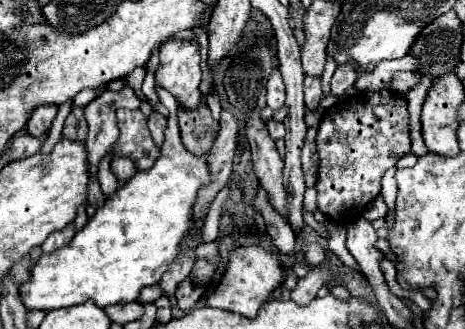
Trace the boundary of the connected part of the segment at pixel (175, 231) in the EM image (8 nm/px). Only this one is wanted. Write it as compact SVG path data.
M157 85L155 90L169 111L159 158L149 170L137 172L125 186L117 188L67 246L37 260L31 268L31 278L19 286L19 296L27 310L49 312L83 304L89 298L99 308L121 300L137 300L141 288L159 282L167 266L177 258L179 244L193 226L191 210L197 190L209 184L209 168L205 156L193 156L181 144L175 97Z

